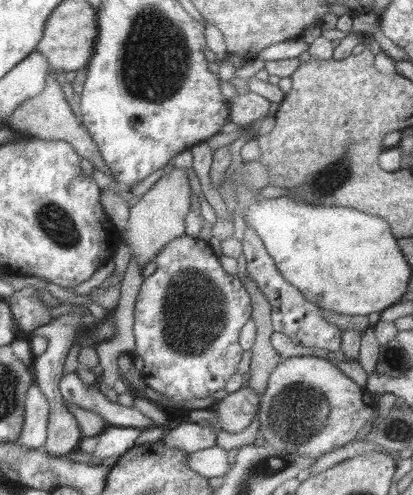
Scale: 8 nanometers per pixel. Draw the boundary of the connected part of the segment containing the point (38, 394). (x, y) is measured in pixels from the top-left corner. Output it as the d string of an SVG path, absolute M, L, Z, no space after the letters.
M34 381L29 387L25 401L25 422L19 439L16 441L25 447L25 450L44 450L47 440L47 427L49 422L50 404L46 395L40 391Z

